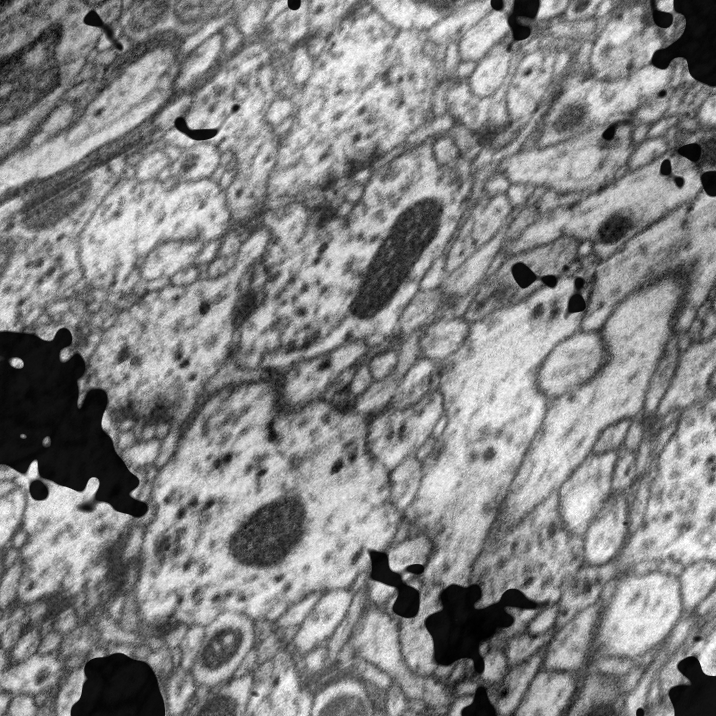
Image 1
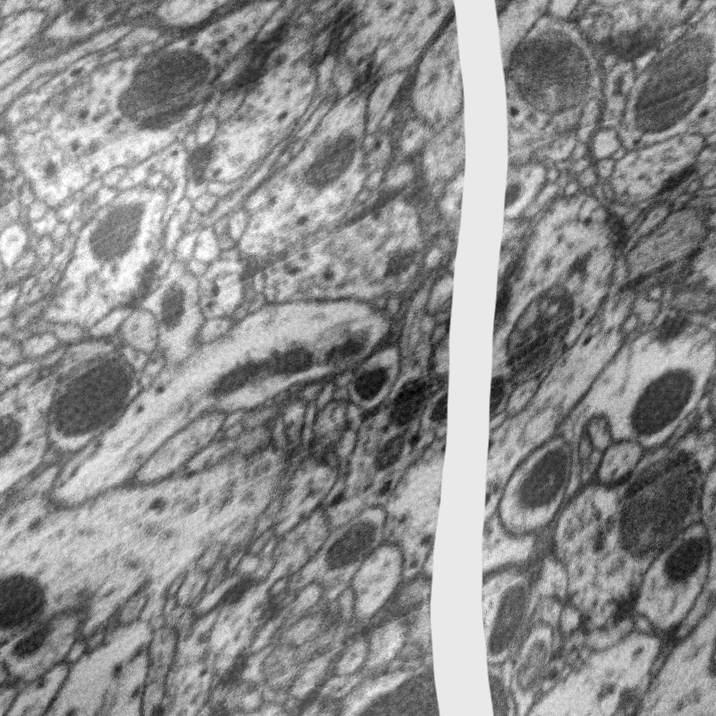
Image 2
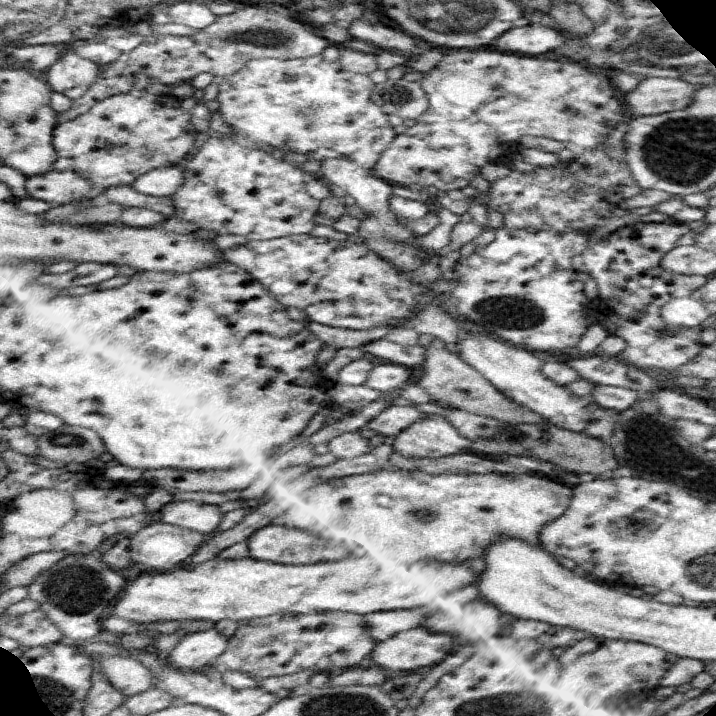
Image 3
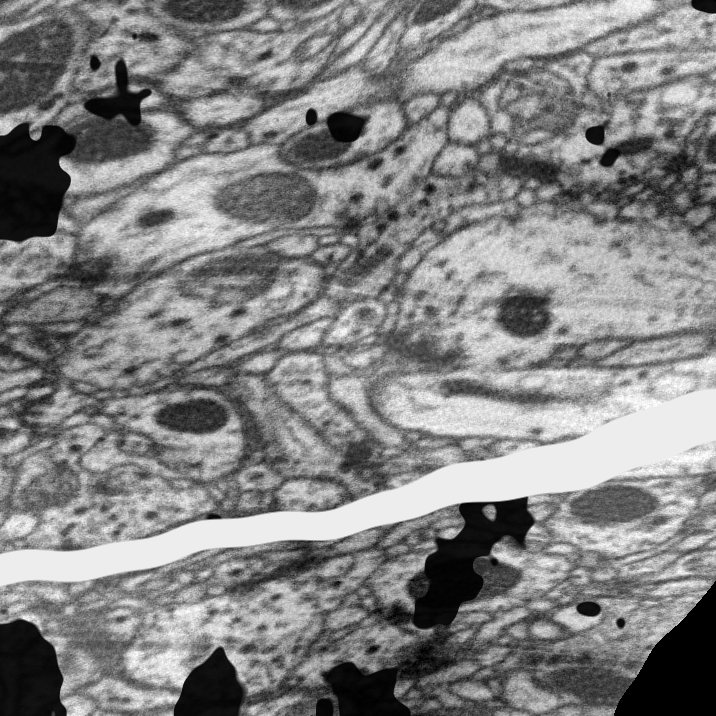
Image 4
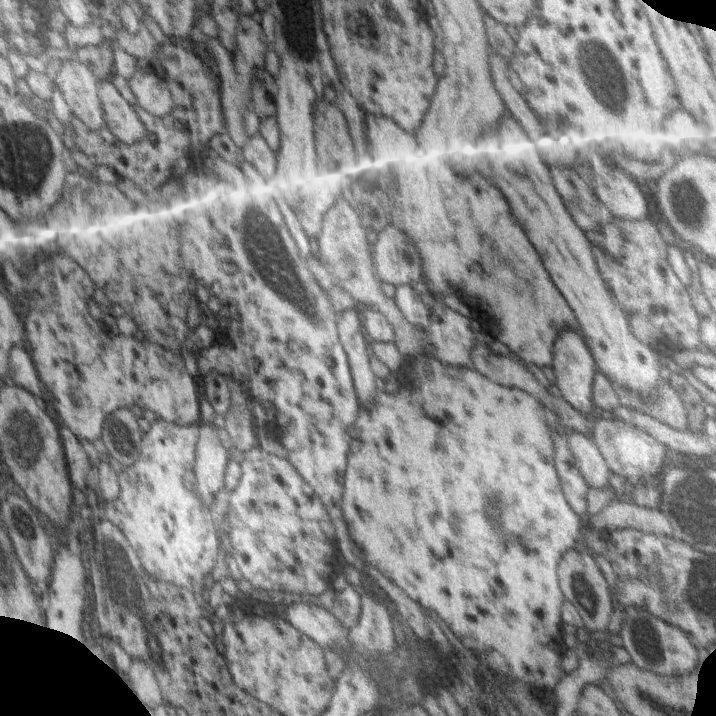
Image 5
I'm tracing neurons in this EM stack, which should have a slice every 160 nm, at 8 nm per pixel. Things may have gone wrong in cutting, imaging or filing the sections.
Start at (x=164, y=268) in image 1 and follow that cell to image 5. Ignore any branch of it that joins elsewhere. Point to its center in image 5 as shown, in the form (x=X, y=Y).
(x=210, y=467)

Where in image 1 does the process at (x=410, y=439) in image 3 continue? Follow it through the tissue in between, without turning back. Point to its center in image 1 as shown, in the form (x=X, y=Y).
(x=443, y=337)

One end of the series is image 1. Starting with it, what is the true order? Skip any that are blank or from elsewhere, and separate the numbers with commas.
1, 5, 3, 4, 2

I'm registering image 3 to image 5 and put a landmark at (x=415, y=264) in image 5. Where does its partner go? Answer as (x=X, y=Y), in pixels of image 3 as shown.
(x=412, y=439)

